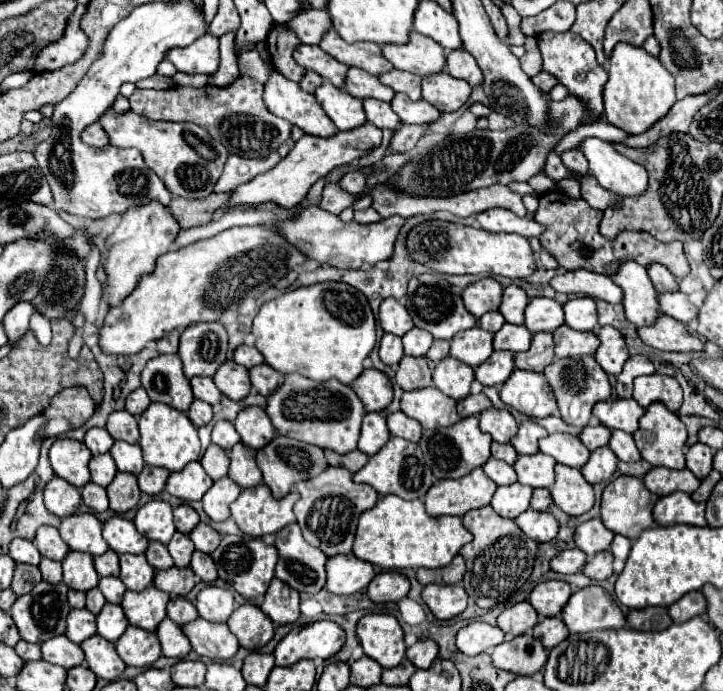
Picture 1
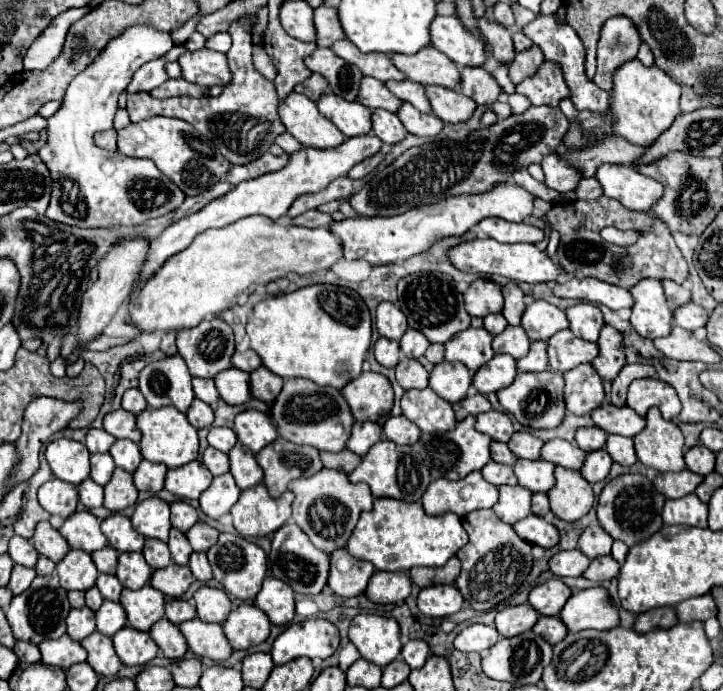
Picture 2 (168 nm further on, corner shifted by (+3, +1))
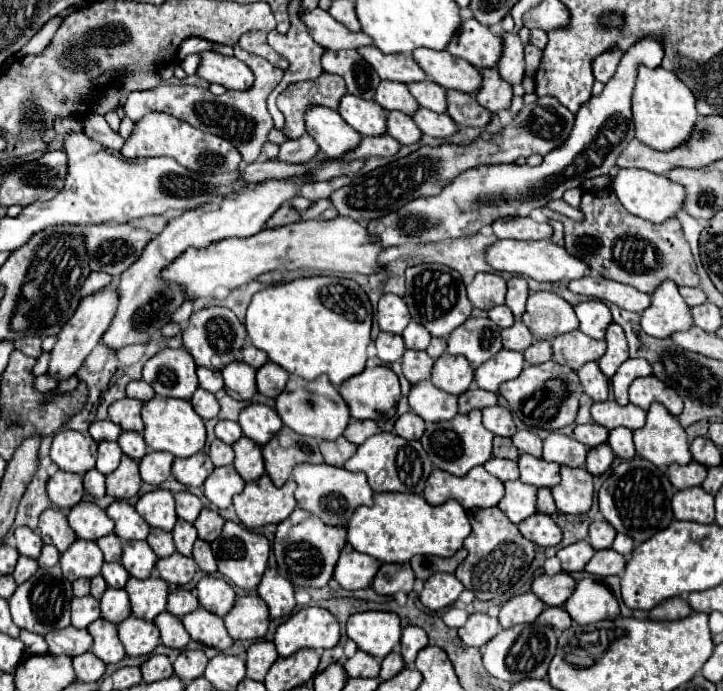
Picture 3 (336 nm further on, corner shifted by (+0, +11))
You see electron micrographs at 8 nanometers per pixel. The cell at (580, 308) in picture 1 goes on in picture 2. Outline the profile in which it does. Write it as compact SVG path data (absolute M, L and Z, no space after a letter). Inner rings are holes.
M576 304L566 308L566 316L570 322L570 330L574 336L588 340L588 342L596 342L598 340L598 332L602 328L602 312L598 310L596 304Z

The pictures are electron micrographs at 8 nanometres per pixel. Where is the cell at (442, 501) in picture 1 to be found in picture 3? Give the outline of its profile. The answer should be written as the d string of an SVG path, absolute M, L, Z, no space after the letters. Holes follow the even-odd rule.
M475 466L463 478L433 468L423 492L431 506L439 506L447 500L457 500L465 510L497 506L503 494L503 482L495 480L495 476L491 476L483 466Z

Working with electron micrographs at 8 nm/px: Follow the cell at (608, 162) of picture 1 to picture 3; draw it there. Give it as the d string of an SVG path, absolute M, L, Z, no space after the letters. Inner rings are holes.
M635 168L617 170L617 174L613 178L613 190L627 212L631 212L633 216L639 216L643 220L649 220L653 224L661 224L669 218L675 218L677 212L683 210L683 204L685 204L685 188L683 186L671 182L667 176L651 174L647 170L635 170Z

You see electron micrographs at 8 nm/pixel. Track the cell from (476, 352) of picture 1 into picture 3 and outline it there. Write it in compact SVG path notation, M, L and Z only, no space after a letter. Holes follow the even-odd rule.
M469 318L447 338L447 354L461 354L473 368L501 350L501 328L489 318Z

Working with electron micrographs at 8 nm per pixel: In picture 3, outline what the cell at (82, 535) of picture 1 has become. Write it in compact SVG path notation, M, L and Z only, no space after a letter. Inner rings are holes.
M79 502L69 512L69 526L75 530L77 538L99 540L113 532L111 518L95 502Z

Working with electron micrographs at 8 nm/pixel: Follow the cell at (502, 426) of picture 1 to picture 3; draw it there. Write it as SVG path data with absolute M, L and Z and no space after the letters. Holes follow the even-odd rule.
M491 406L491 408L483 410L483 426L487 430L491 430L495 436L511 438L517 432L511 412L503 406Z

